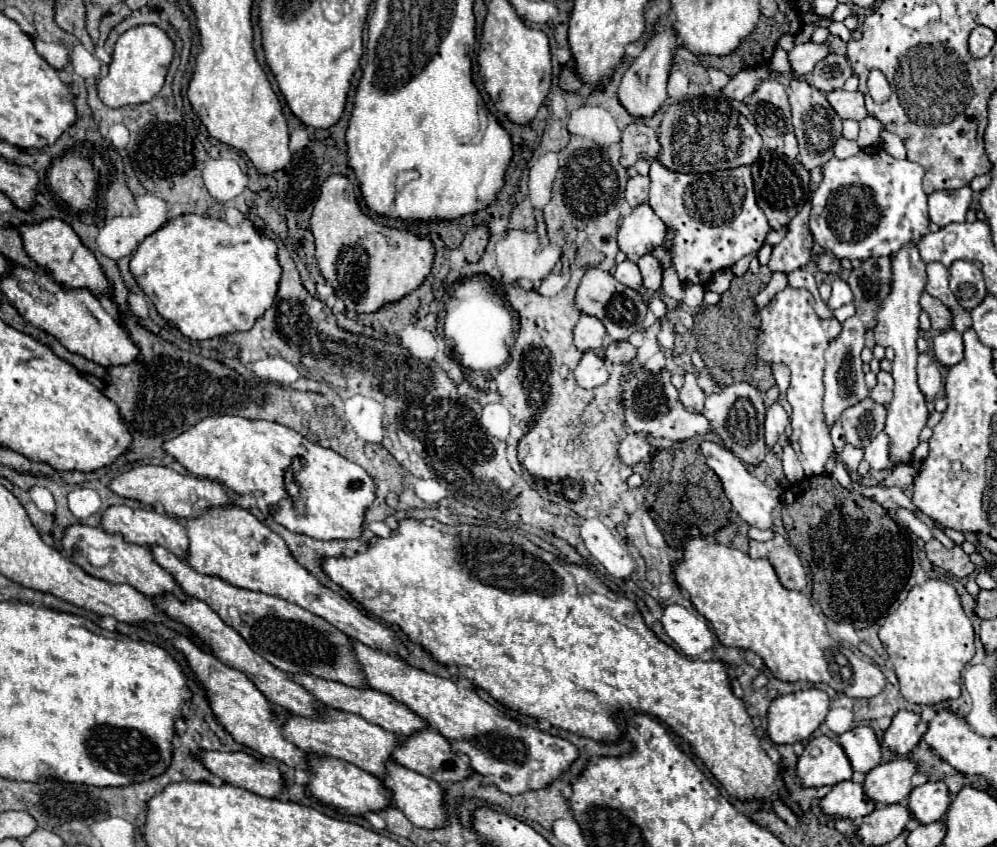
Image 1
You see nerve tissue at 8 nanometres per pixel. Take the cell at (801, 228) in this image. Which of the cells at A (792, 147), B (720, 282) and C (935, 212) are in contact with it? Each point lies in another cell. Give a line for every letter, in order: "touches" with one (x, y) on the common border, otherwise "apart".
A: apart
B: apart
C: apart

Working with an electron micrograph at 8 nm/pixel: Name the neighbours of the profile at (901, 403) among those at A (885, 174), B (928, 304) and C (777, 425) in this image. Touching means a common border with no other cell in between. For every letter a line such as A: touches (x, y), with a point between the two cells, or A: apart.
A: touches (903, 247)
B: touches (919, 300)
C: apart

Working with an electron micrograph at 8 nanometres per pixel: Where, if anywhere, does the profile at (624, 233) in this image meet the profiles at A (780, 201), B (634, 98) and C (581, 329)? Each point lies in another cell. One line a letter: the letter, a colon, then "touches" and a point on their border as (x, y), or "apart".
A: apart
B: apart
C: apart

